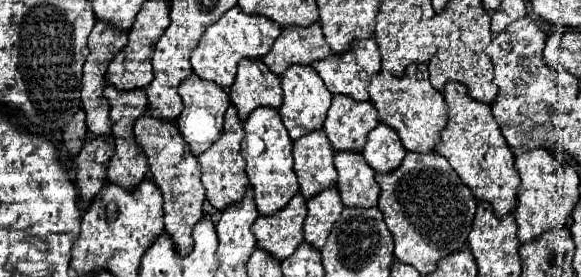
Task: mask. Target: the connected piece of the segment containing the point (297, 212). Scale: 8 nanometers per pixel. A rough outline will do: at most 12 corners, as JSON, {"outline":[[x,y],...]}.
{"outline":[[296,193],[282,211],[258,215],[258,247],[286,259],[304,241],[306,199]]}

